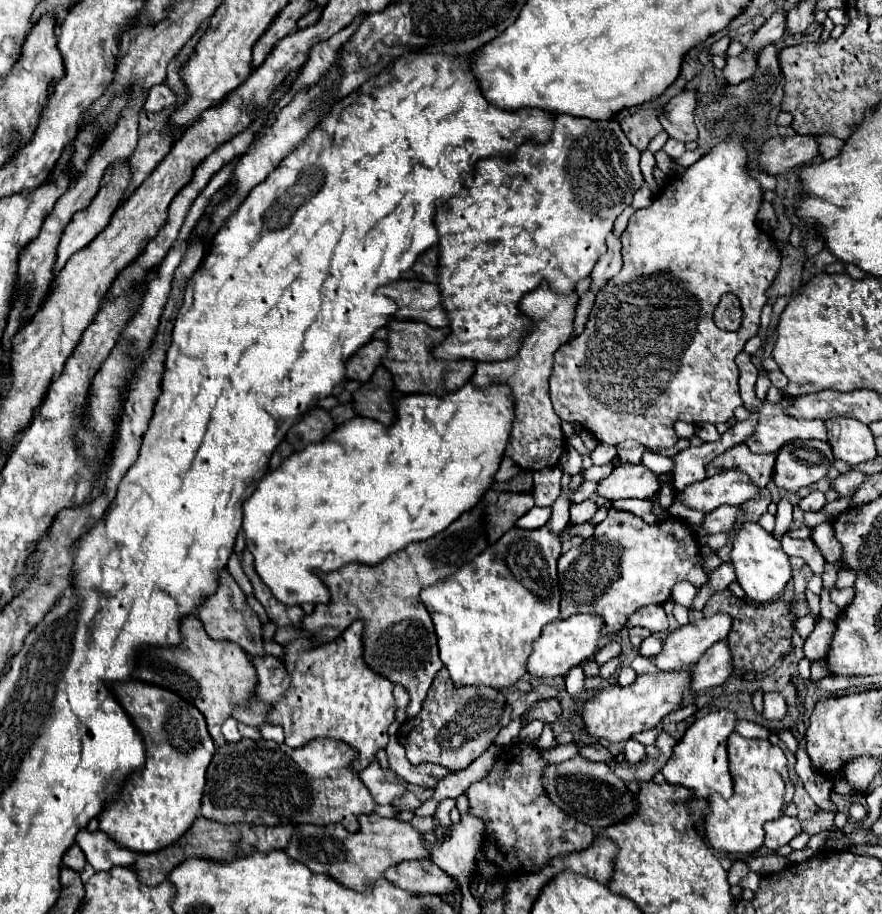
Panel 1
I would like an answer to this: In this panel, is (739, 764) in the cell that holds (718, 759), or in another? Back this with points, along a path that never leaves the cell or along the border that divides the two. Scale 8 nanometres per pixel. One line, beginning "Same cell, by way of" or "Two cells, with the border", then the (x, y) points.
Two cells, with the border (707, 799), (715, 793), (719, 793), (725, 799), (731, 798), (734, 795), (734, 783), (729, 771), (727, 745), (730, 736), (737, 732)

